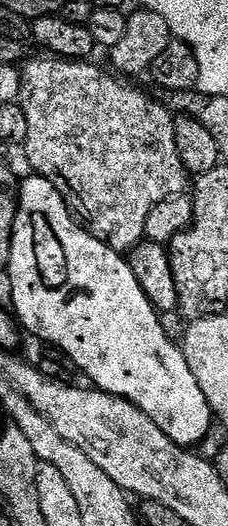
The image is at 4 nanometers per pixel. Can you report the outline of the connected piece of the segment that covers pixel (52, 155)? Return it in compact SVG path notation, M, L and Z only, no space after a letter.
M33 57L20 68L21 95L24 96L23 106L27 113L27 141L23 145L23 152L25 151L26 157L29 158L29 163L33 166L32 170L47 181L51 181L51 185L55 185L55 189L61 191L69 205L69 210L73 212L74 216L79 217L80 222L96 239L103 241L111 249L128 253L145 239L147 217L151 217L151 211L155 209L155 205L159 205L159 201L167 201L167 197L186 194L187 188L190 186L191 176L185 170L183 157L179 157L179 145L175 145L175 125L173 124L175 116L164 102L157 100L156 103L151 96L144 95L143 92L136 91L135 88L128 87L125 83L120 83L120 81L125 81L118 78L116 74L92 67L92 62L62 61L56 57L41 58L45 59L37 60L37 57Z

